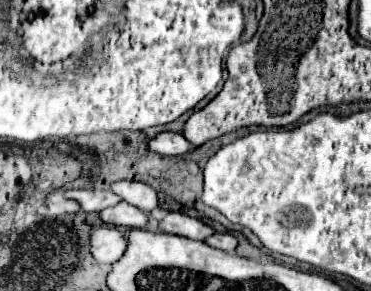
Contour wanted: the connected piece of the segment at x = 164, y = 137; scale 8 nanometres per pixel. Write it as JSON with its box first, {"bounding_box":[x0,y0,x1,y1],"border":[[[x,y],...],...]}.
{"bounding_box":[148,133,194,155],"border":[[[160,133],[148,143],[148,147],[158,155],[184,155],[194,149],[182,133]]]}

